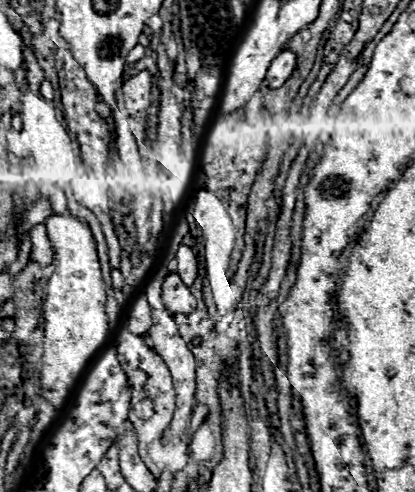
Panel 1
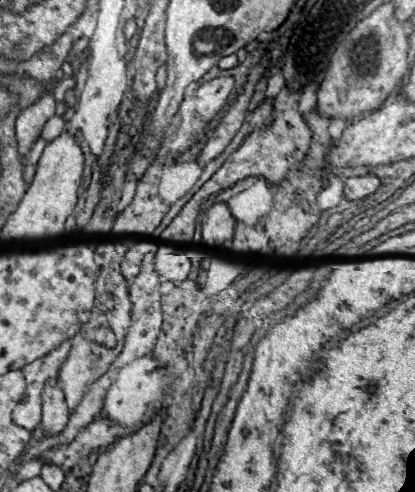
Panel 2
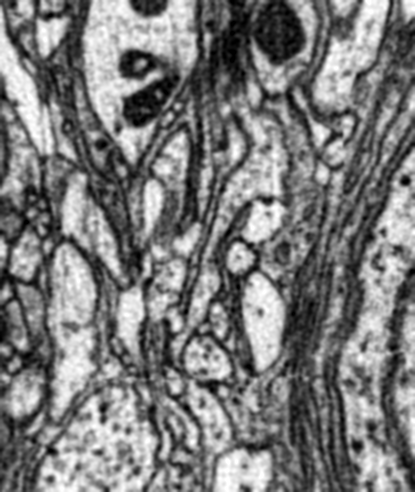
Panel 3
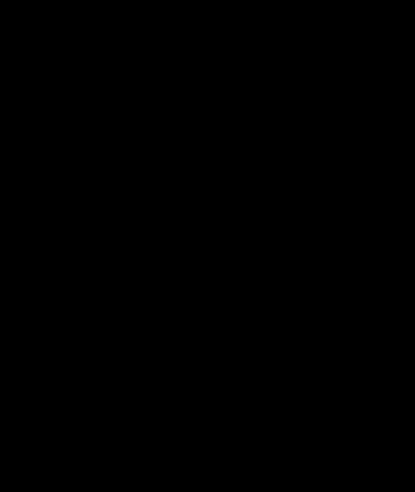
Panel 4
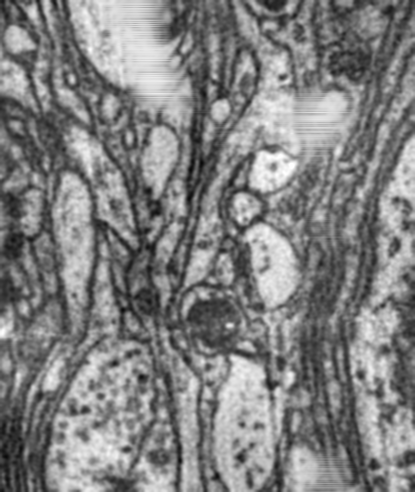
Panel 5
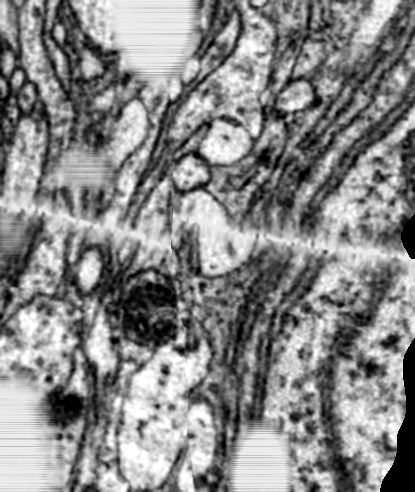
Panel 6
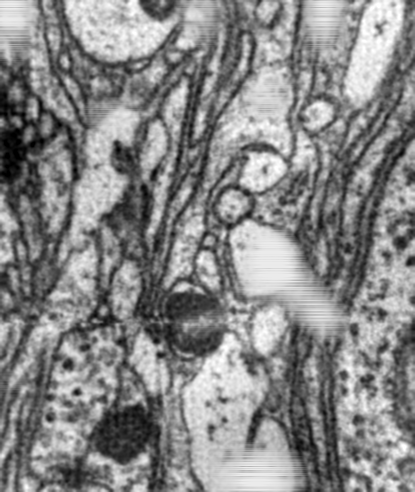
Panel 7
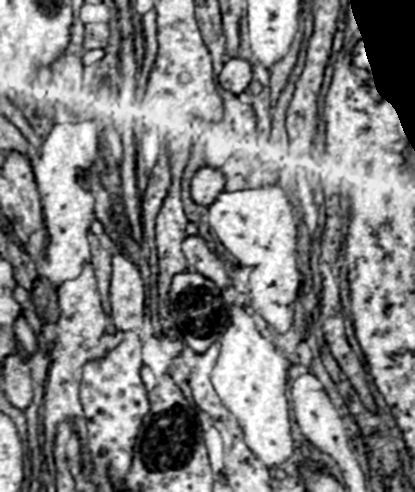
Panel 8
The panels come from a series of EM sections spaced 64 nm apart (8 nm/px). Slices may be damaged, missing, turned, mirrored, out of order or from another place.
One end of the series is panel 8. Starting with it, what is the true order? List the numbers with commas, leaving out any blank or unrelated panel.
8, 7, 6, 5, 3, 2, 1

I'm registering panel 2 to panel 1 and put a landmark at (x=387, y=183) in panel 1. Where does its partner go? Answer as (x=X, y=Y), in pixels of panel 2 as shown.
(x=411, y=285)

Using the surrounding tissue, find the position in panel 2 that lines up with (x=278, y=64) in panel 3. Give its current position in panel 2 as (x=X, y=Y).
(x=350, y=82)

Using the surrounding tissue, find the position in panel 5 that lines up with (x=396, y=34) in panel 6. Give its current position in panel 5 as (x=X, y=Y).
(x=414, y=24)

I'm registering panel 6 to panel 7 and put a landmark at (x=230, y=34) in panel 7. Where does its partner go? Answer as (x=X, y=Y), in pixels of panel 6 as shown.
(x=225, y=6)

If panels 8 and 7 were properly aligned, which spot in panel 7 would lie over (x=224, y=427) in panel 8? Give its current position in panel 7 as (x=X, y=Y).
(x=180, y=441)

